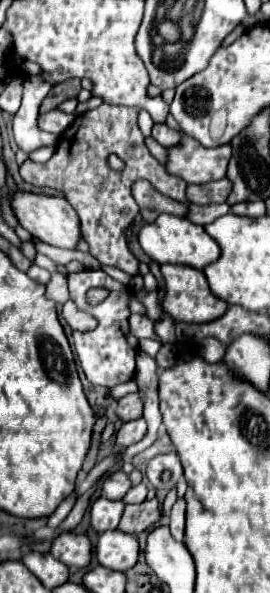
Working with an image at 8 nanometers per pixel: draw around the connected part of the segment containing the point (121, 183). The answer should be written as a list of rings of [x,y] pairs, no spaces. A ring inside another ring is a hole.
[[[101,104],[99,108],[95,108],[95,110],[89,110],[89,112],[85,112],[85,114],[81,114],[81,116],[77,116],[75,120],[73,120],[73,124],[59,136],[59,140],[57,140],[57,150],[55,150],[55,154],[45,162],[45,164],[35,164],[35,162],[31,162],[29,158],[21,164],[21,178],[25,180],[25,182],[29,182],[29,184],[33,184],[33,186],[39,186],[39,188],[53,188],[53,190],[57,190],[57,192],[63,192],[63,196],[67,198],[67,202],[79,212],[79,220],[81,220],[81,228],[83,228],[83,238],[85,238],[85,242],[89,244],[89,252],[101,262],[101,264],[105,264],[105,266],[113,266],[113,268],[119,268],[119,270],[123,270],[125,274],[129,274],[129,276],[137,276],[139,274],[139,260],[129,252],[129,248],[127,248],[127,242],[125,242],[125,228],[139,216],[139,206],[137,206],[137,202],[133,200],[133,194],[131,194],[131,186],[133,186],[133,182],[135,180],[139,180],[139,178],[143,178],[143,180],[147,180],[147,182],[151,182],[153,184],[153,188],[157,188],[157,192],[161,192],[161,194],[165,194],[165,196],[169,196],[169,198],[173,198],[173,200],[177,200],[177,202],[185,202],[185,204],[189,204],[187,200],[185,200],[185,188],[187,188],[187,184],[185,184],[185,180],[181,180],[181,178],[177,178],[177,176],[171,176],[171,174],[165,174],[165,168],[151,156],[151,152],[147,150],[147,146],[145,146],[145,142],[143,142],[143,134],[141,134],[141,130],[139,130],[139,126],[137,126],[137,112],[139,112],[139,108],[127,108],[127,106],[109,106],[109,104]],[[109,154],[117,154],[119,158],[123,158],[123,160],[127,160],[127,172],[113,172],[109,166],[107,166],[107,156]]]

